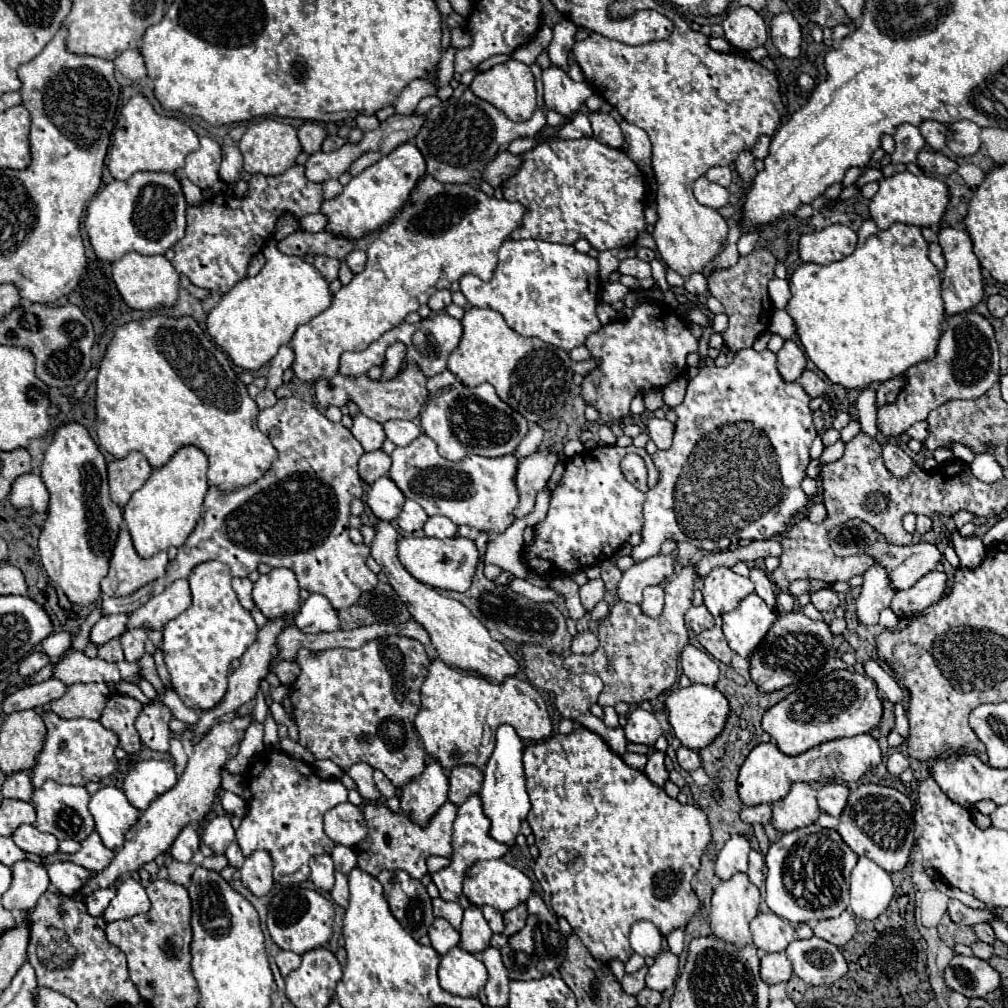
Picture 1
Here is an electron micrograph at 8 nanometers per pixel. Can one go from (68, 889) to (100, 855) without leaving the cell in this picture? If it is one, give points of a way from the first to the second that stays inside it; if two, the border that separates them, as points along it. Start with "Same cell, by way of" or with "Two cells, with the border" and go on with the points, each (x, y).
Two cells, with the border (46, 867), (55, 861), (69, 860), (74, 862), (74, 864), (83, 866), (91, 873)

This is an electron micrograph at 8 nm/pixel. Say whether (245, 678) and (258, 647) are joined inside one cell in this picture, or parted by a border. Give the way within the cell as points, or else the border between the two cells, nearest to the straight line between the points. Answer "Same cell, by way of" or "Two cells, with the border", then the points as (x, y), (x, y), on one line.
Same cell, by way of (261, 663)

